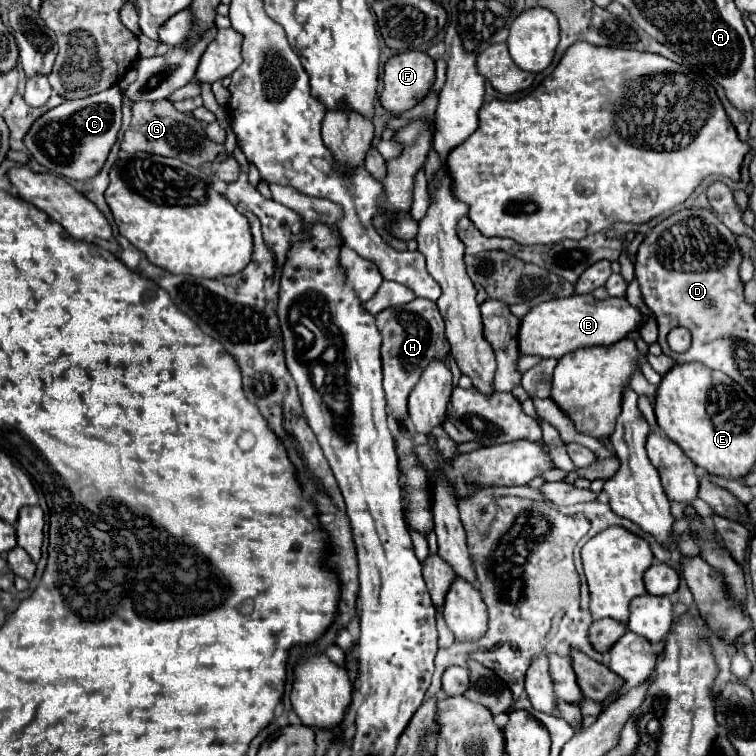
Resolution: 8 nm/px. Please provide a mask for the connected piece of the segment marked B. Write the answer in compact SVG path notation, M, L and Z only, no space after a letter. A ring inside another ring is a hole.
M592 294L586 296L568 296L546 300L544 304L536 304L530 308L526 316L520 320L518 344L524 356L540 356L540 358L562 358L564 354L588 348L588 346L606 346L616 344L628 332L638 330L638 324L644 316L628 304L626 298L608 298L594 300Z

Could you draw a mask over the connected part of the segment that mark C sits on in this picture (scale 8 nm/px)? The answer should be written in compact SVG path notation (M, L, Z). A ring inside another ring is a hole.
M112 86L108 92L98 92L96 96L88 96L84 100L62 102L34 120L28 134L24 136L24 144L32 158L46 170L70 180L88 180L100 172L112 144L116 142L122 122L120 106L120 86Z

